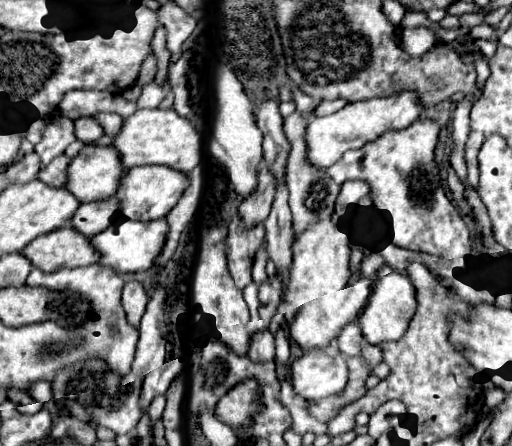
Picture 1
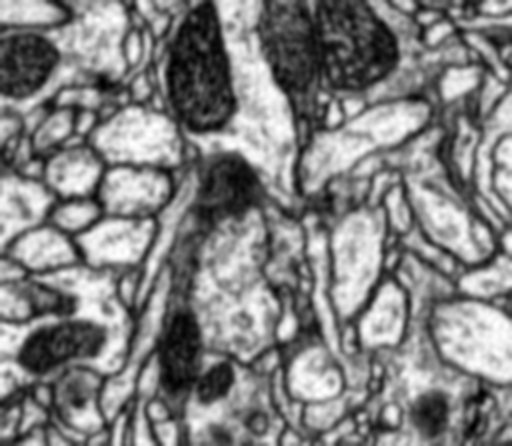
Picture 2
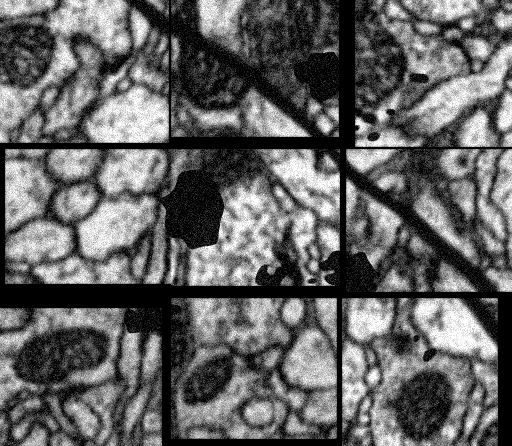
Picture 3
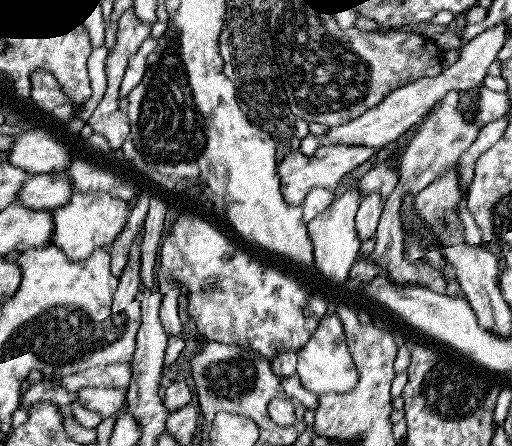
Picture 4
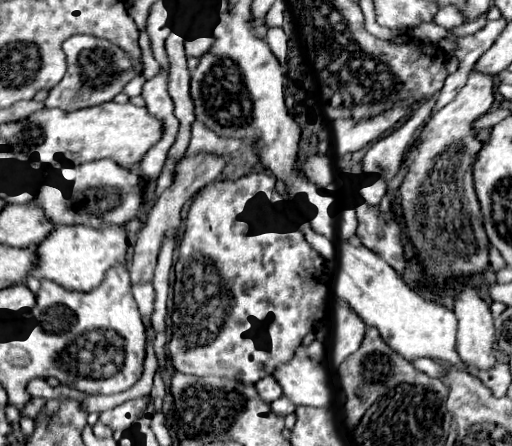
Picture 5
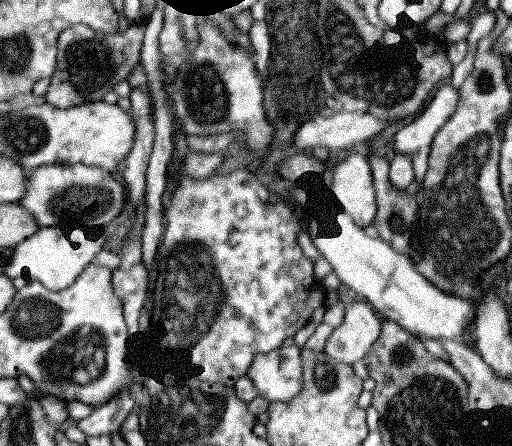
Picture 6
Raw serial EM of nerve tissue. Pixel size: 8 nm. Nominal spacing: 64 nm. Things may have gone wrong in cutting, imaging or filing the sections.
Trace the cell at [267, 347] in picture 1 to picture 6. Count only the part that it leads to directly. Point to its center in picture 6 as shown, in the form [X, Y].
[245, 391]

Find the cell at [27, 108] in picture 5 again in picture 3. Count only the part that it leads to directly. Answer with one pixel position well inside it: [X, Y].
[31, 132]

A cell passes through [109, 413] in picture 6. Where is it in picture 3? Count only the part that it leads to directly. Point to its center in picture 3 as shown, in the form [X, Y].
[86, 421]

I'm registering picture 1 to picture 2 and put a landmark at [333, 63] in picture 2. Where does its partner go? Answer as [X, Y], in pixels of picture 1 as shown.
[305, 66]

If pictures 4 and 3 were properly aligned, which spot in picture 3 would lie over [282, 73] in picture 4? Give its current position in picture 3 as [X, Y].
[306, 49]

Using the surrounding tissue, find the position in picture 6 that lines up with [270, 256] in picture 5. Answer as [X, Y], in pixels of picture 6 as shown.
[257, 257]

